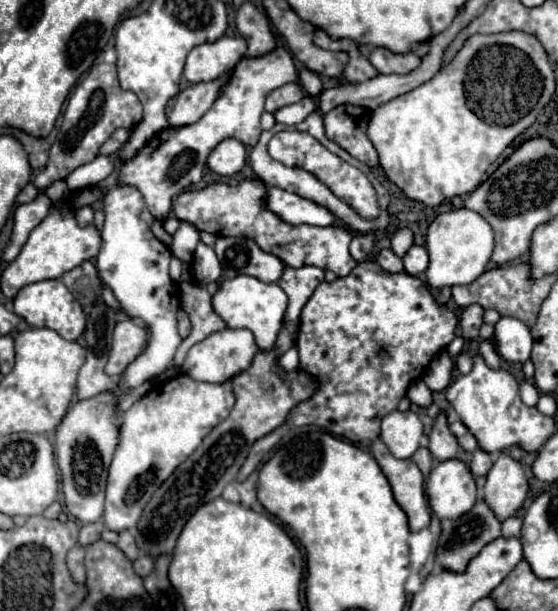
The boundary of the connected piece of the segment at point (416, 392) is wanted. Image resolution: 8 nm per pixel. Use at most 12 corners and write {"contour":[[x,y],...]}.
{"contour":[[423,380],[409,384],[407,398],[417,406],[431,404],[431,390]]}

